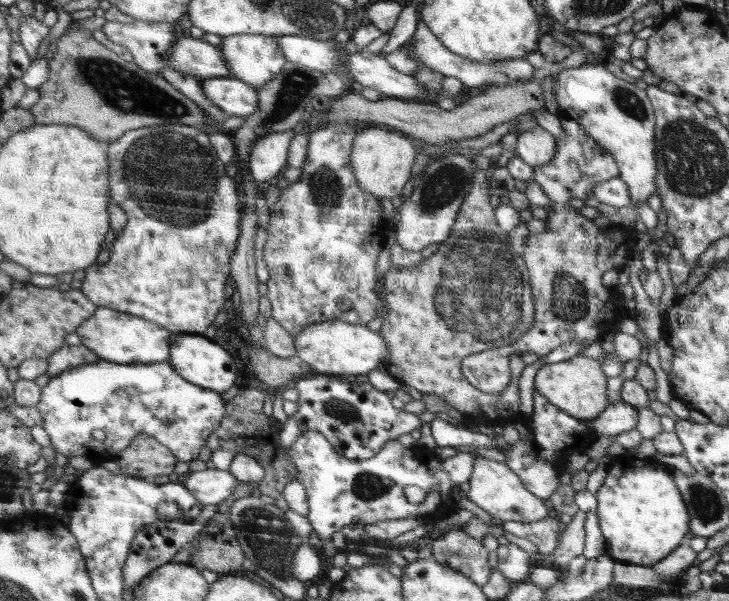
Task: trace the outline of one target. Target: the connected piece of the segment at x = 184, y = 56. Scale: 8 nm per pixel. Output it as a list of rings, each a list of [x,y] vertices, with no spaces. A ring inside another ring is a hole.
[[[181,38],[168,52],[166,61],[188,75],[204,79],[232,77],[232,69],[224,59],[222,47],[214,46],[203,39]]]

